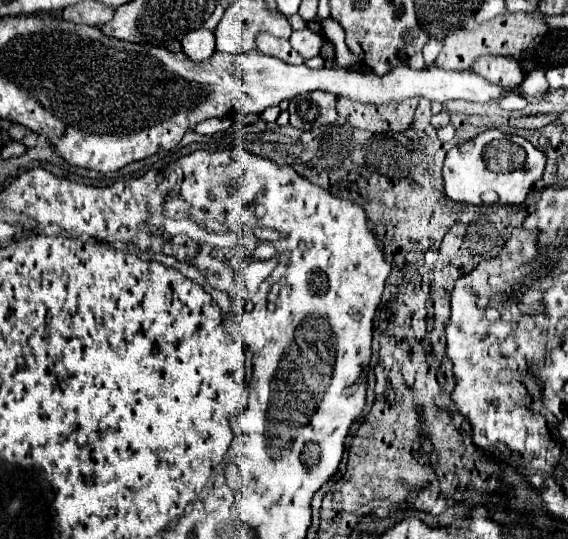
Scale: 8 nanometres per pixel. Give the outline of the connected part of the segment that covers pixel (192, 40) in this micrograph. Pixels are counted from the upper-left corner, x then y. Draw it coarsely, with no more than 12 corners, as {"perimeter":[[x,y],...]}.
{"perimeter":[[198,28],[182,38],[188,58],[200,62],[214,54],[214,34]]}

